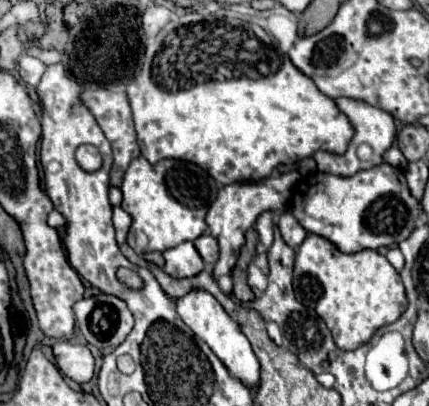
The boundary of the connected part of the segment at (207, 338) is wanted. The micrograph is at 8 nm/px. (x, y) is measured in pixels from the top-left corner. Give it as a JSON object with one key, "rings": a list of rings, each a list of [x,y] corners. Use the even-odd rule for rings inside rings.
{"rings":[[[192,291],[186,297],[176,301],[178,305],[178,315],[182,321],[216,353],[216,357],[226,365],[230,375],[244,383],[248,389],[258,387],[260,383],[260,363],[250,347],[250,341],[246,335],[240,331],[238,323],[224,311],[224,307],[206,291]]]}

